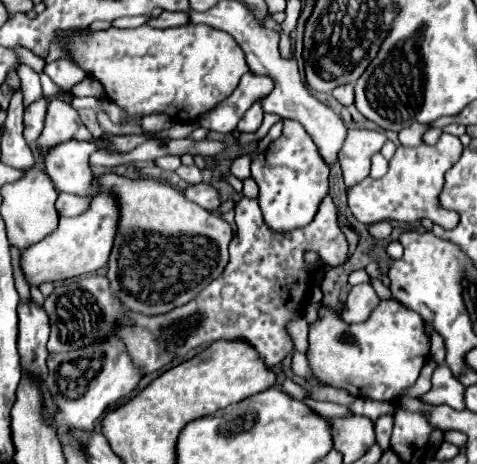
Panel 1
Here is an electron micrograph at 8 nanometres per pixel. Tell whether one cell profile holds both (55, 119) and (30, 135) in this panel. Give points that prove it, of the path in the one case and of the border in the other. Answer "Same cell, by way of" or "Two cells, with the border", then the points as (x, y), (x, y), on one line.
Two cells, with the border (37, 141), (40, 138), (42, 131), (44, 130), (45, 118), (49, 103)

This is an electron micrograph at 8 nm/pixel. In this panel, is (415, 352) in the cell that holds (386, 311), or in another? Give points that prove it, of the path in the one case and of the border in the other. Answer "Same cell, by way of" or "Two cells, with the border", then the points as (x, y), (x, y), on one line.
Same cell, by way of (395, 333)

